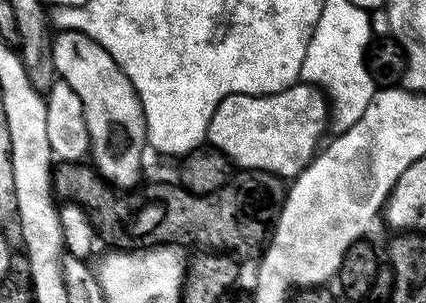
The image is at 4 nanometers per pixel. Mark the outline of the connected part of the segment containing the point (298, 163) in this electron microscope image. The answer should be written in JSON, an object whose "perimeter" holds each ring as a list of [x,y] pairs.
{"perimeter":[[[297,84],[277,94],[231,94],[222,100],[222,104],[218,104],[208,125],[207,141],[225,154],[229,162],[237,167],[245,166],[245,171],[269,170],[272,174],[281,174],[282,177],[288,178],[287,180],[292,180],[307,171],[309,162],[321,145],[320,137],[324,134],[324,122],[326,126],[329,118],[330,110],[326,105],[325,93],[307,84]]]}

